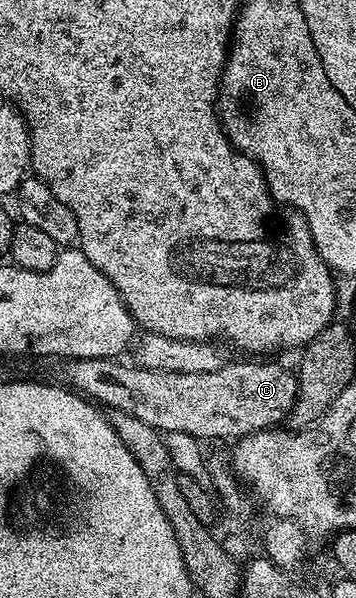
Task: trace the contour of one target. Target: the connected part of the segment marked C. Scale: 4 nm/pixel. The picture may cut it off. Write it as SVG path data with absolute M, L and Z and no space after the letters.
M55 357L52 358L48 362L49 369L51 372L54 373L57 378L60 379L62 382L68 383L74 390L80 391L82 394L85 394L88 398L94 399L100 406L106 407L105 405L110 405L108 408L110 410L119 412L119 413L126 413L127 415L135 415L135 419L140 419L142 423L147 423L147 427L151 427L152 429L156 429L160 431L162 434L168 435L170 433L186 433L187 435L191 435L198 439L205 439L205 437L233 437L232 439L240 439L246 437L249 433L258 433L260 429L272 429L274 427L280 426L282 422L288 418L289 412L293 410L293 404L295 403L295 399L297 398L297 375L296 372L292 368L284 369L281 365L276 365L273 362L273 359L241 359L245 361L233 361L230 363L223 363L221 364L215 371L203 371L203 375L187 375L186 373L172 373L171 371L155 371L154 369L142 369L140 365L136 363L130 363L130 365L124 365L124 360L121 359L114 359L111 357L92 357L91 359L75 359L74 357Z

